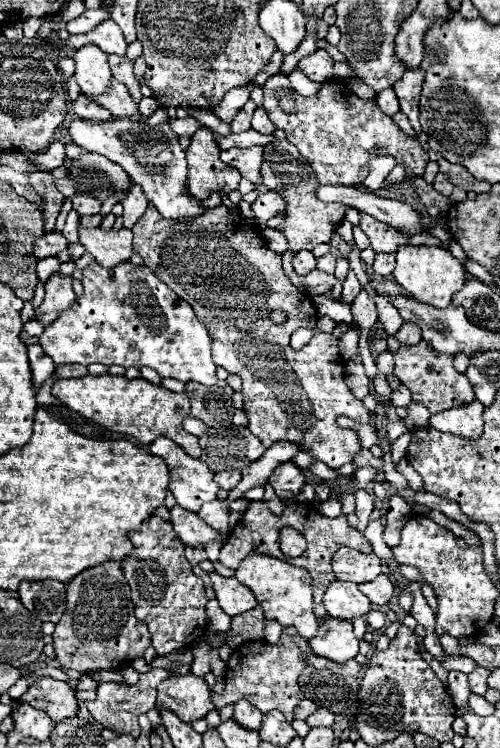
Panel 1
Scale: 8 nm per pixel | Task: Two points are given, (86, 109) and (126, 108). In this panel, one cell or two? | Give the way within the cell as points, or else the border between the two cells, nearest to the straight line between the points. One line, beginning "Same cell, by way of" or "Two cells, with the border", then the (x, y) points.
Two cells, with the border (89, 97), (100, 107), (110, 111), (113, 118)

